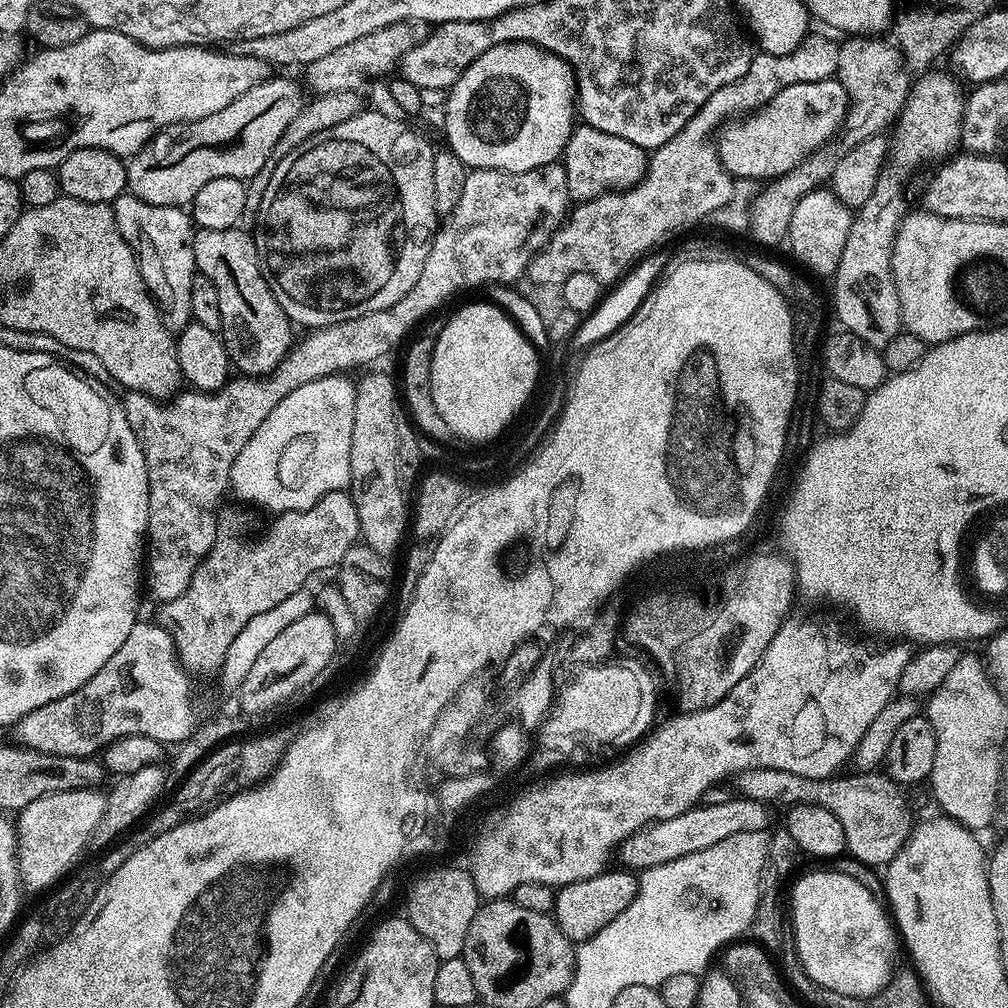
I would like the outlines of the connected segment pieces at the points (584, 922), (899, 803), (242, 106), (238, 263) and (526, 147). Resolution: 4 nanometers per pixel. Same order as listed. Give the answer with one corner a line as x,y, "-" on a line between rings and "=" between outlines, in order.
605,870
594,878
565,884
556,892
554,919
568,940
573,942
589,940
591,936
598,934
598,930
602,930
602,926
614,922
614,918
618,918
618,914
622,914
622,910
626,910
626,906
638,895
638,880
631,871
612,871
=
755,768
741,772
738,783
744,798
763,806
781,804
781,809
787,810
799,804
817,804
830,810
846,834
847,855
864,864
887,866
913,836
912,808
904,797
905,789
880,770
844,775
802,778
802,774
790,774
790,770
=
276,74
267,80
263,80
258,86
254,86
250,90
246,90
246,94
242,94
234,102
230,102
230,106
226,106
226,110
218,110
218,114
210,114
201,120
189,120
186,124
172,124
164,129
163,132
156,133
135,156
127,161
128,169
128,186
127,191
131,195
142,198
142,202
150,202
154,206
166,206
167,208
184,208
191,205
193,198
198,194
198,190
202,190
202,186
206,186
206,182
214,182
214,178
234,178
247,182
254,174
258,174
258,170
262,170
266,158
270,155
270,150
274,150
274,145
278,142
278,138
282,138
282,134
286,134
286,126
290,126
290,122
294,122
294,118
298,118
298,114
304,108
306,97
304,92
292,80
287,80
287,75
=
239,226
226,230
202,228
192,237
192,249
197,273
210,278
210,282
214,282
214,290
218,290
218,307
222,313
222,326
218,335
224,342
225,350
228,351
231,367
237,373
246,376
267,376
292,347
294,325
282,310
282,306
278,306
278,302
270,290
268,279
264,276
264,269
260,266
253,233
=
500,44
475,60
460,75
447,96
448,105
444,108
444,132
448,135
446,144
469,169
525,172
555,164
563,157
564,147
574,127
574,77
572,68
552,52
534,44

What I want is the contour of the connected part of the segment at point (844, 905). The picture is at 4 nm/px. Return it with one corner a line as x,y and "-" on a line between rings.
808,872
799,876
791,881
792,932
796,935
795,955
803,972
813,982
842,996
865,998
883,989
894,973
892,955
896,952
896,944
898,948
898,932
881,897
876,897
848,872

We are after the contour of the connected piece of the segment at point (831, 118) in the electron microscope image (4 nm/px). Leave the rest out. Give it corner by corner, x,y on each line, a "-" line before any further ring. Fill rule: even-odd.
835,78
786,86
749,118
723,131
718,140
720,163
736,178
774,180
829,143
843,129
847,113
848,95

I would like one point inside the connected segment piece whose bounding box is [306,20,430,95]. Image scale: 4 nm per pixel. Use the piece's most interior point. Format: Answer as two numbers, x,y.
351,67

